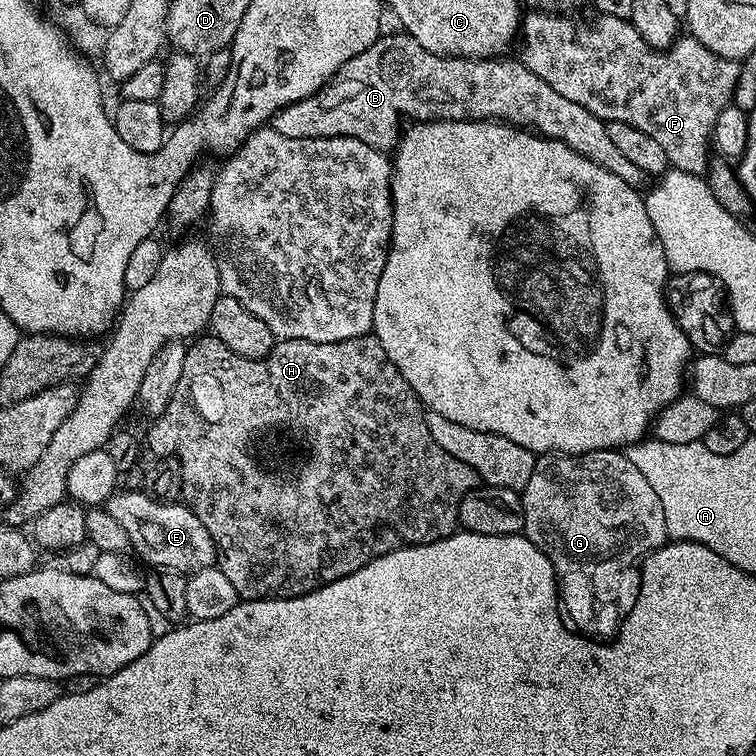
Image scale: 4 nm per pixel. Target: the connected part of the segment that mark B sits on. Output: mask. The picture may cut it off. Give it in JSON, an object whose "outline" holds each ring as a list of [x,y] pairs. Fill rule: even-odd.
{"outline":[[[381,35],[370,50],[350,58],[310,98],[302,98],[276,113],[270,127],[278,134],[286,134],[286,138],[349,136],[388,154],[400,142],[400,115],[409,116],[412,122],[493,119],[560,140],[627,184],[640,186],[646,180],[646,174],[610,142],[605,121],[590,114],[586,106],[558,94],[550,82],[542,82],[519,59],[439,56],[426,46],[418,46],[412,36],[399,35]]]}

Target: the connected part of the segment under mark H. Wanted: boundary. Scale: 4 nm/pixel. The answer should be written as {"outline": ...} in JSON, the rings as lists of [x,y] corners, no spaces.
{"outline":[[[211,334],[201,335],[193,344],[196,345],[191,345],[188,348],[186,362],[182,362],[182,378],[178,378],[178,386],[174,386],[174,394],[170,398],[166,410],[161,416],[157,416],[151,421],[152,429],[148,432],[148,440],[146,436],[146,444],[147,447],[148,444],[152,447],[153,453],[151,455],[153,457],[163,458],[165,456],[175,456],[176,461],[182,466],[182,482],[184,483],[182,493],[183,503],[187,504],[189,510],[195,514],[198,522],[202,522],[202,526],[206,526],[206,530],[210,530],[210,538],[214,538],[216,551],[220,555],[218,567],[226,574],[226,578],[230,578],[230,582],[234,585],[236,595],[241,601],[285,600],[286,598],[294,598],[295,596],[304,596],[307,592],[313,592],[314,589],[322,587],[323,584],[329,584],[346,574],[354,574],[358,570],[362,570],[362,566],[366,566],[371,560],[376,560],[388,552],[393,552],[399,548],[411,548],[414,544],[429,544],[435,540],[446,538],[457,531],[462,498],[466,498],[466,494],[472,491],[473,488],[481,487],[482,481],[480,475],[474,470],[470,470],[470,466],[466,466],[466,462],[458,462],[458,458],[446,454],[446,450],[442,450],[442,446],[438,446],[438,442],[434,442],[434,437],[430,434],[426,409],[421,404],[420,397],[408,385],[406,378],[402,378],[398,366],[394,366],[394,362],[390,362],[386,350],[382,350],[382,342],[378,342],[375,335],[369,334],[343,340],[342,342],[326,342],[325,344],[310,342],[309,340],[280,340],[270,350],[270,354],[265,356],[263,360],[242,358],[238,354],[234,354],[234,350],[230,350],[230,346],[226,346],[217,336]]]}

